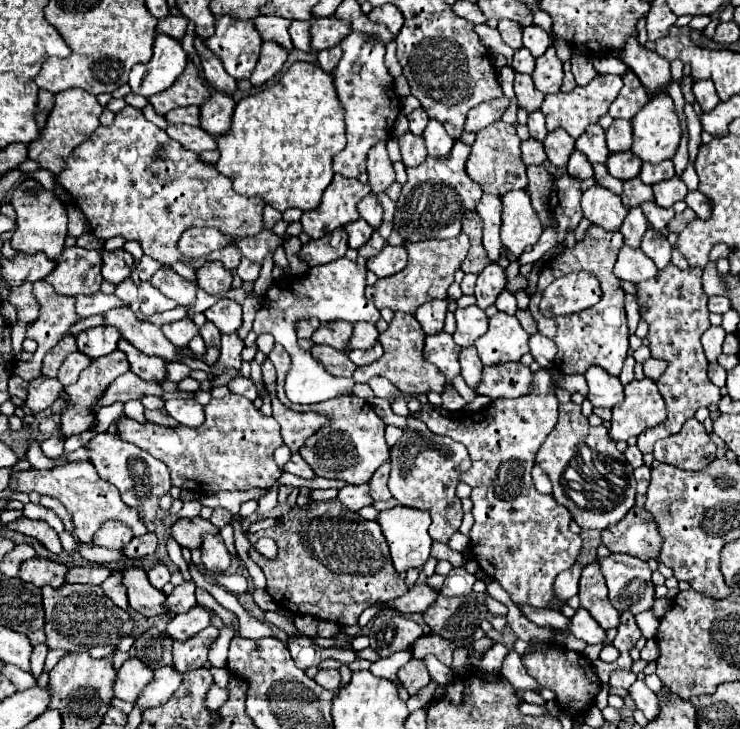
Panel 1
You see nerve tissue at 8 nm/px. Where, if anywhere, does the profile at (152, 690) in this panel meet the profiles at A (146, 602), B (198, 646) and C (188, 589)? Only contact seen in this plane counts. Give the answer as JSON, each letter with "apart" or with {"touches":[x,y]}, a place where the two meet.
{"A":"apart","B":{"touches":[176,670]},"C":"apart"}

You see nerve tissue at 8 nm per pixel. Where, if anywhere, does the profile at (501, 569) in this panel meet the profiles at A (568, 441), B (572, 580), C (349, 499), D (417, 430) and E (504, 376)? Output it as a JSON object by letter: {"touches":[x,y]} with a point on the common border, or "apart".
{"A":{"touches":[547,435]},"B":{"touches":[553,583]},"C":"apart","D":{"touches":[465,448]},"E":{"touches":[512,398]}}

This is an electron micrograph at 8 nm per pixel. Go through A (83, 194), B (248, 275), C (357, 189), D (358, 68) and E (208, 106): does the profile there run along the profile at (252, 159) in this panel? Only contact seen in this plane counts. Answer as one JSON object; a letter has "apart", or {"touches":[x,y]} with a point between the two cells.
{"A":{"touches":[234,189]},"B":"apart","C":{"touches":[321,195]},"D":{"touches":[344,122]},"E":{"touches":[230,123]}}

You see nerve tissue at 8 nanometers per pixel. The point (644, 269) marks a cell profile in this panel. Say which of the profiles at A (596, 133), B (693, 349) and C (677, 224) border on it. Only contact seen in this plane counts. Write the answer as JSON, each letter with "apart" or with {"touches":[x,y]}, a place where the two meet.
{"A":"apart","B":{"touches":[649,279]},"C":"apart"}

